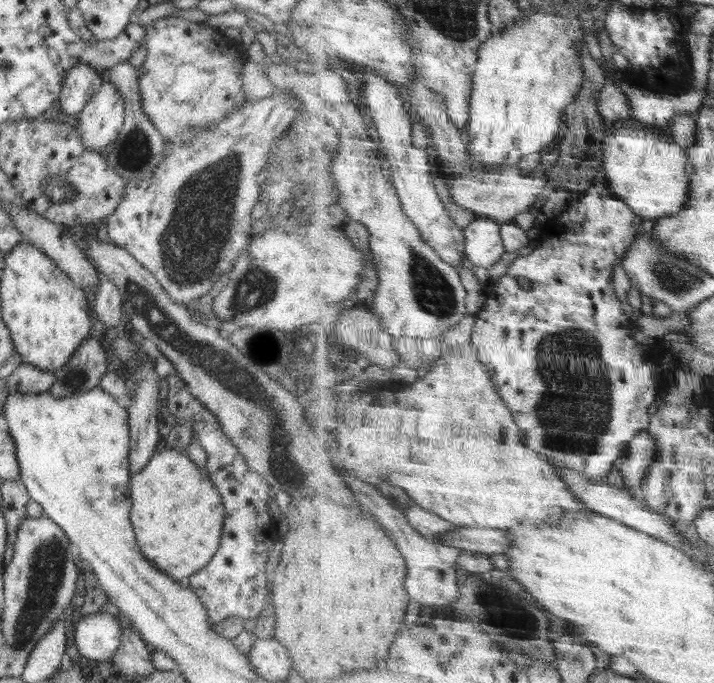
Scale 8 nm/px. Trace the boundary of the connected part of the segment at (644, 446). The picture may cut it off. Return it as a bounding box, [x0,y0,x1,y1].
[622,430,657,490]

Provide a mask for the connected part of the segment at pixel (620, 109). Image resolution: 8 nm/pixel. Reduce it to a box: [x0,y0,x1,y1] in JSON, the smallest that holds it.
[597,82,633,123]

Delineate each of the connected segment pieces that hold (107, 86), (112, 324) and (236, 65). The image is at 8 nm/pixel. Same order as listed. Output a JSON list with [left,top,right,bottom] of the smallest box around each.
[[77,80,124,152],[94,277,124,329],[138,15,250,144]]

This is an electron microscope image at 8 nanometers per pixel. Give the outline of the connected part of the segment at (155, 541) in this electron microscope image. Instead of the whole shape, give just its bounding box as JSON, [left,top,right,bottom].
[129,445,225,582]

